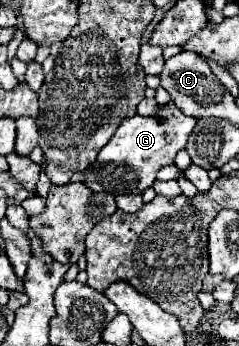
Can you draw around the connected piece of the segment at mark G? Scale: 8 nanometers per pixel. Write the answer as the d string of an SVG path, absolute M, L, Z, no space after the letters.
M169 100L165 106L159 106L155 116L135 114L131 118L121 120L115 136L99 152L95 164L91 164L85 170L85 184L89 184L93 192L107 192L113 196L121 192L143 194L157 180L159 168L167 164L175 164L175 156L179 150L187 146L187 140L191 130L195 128L195 122L197 120L185 116L173 104L173 100Z

